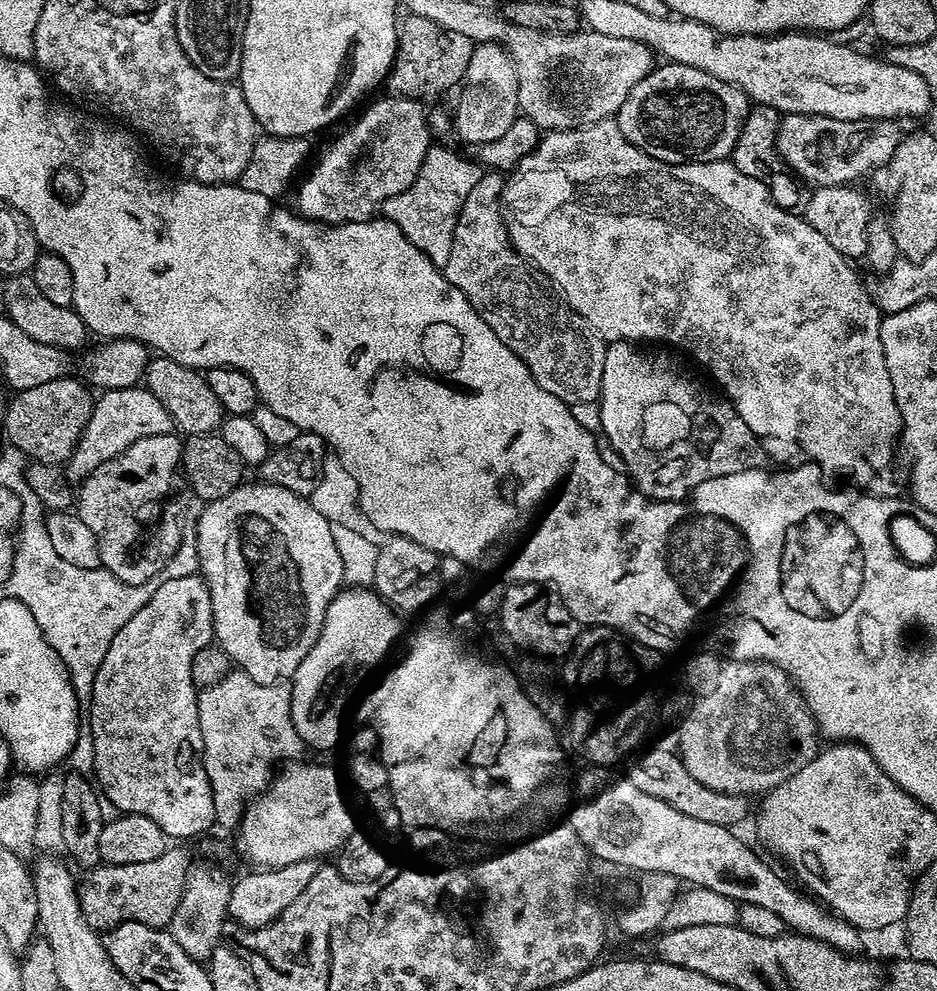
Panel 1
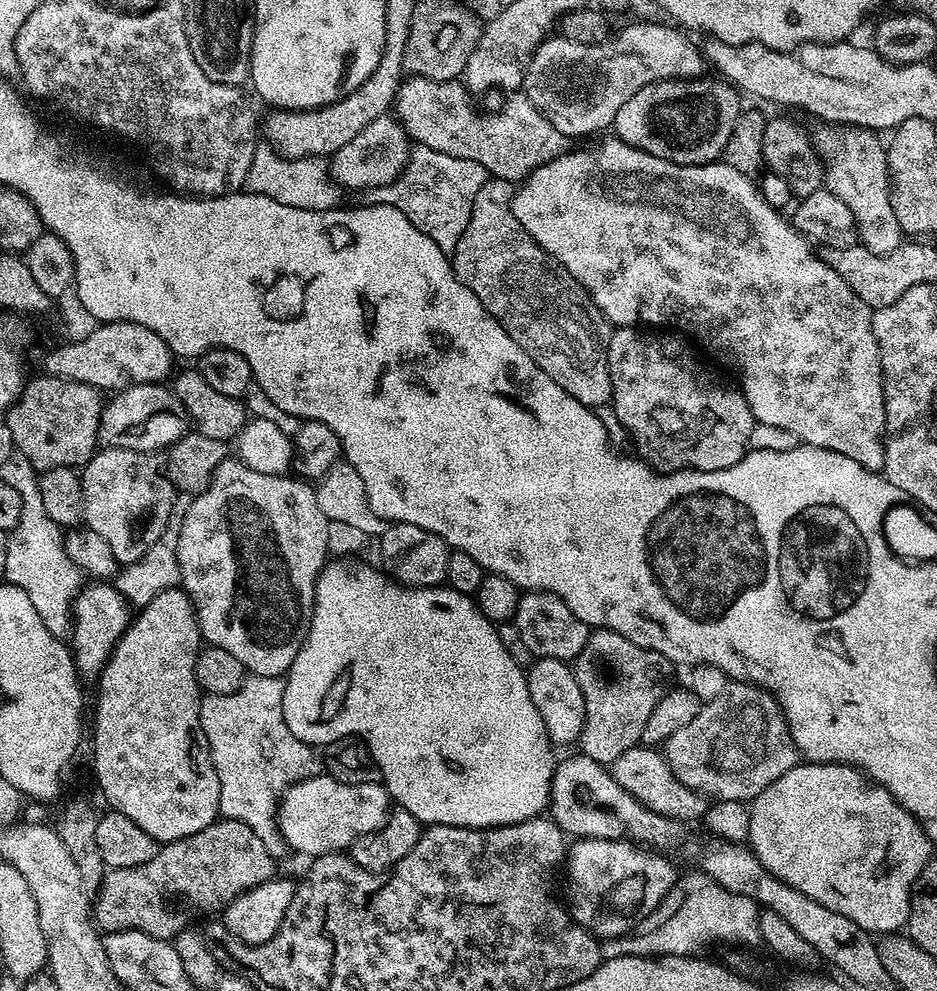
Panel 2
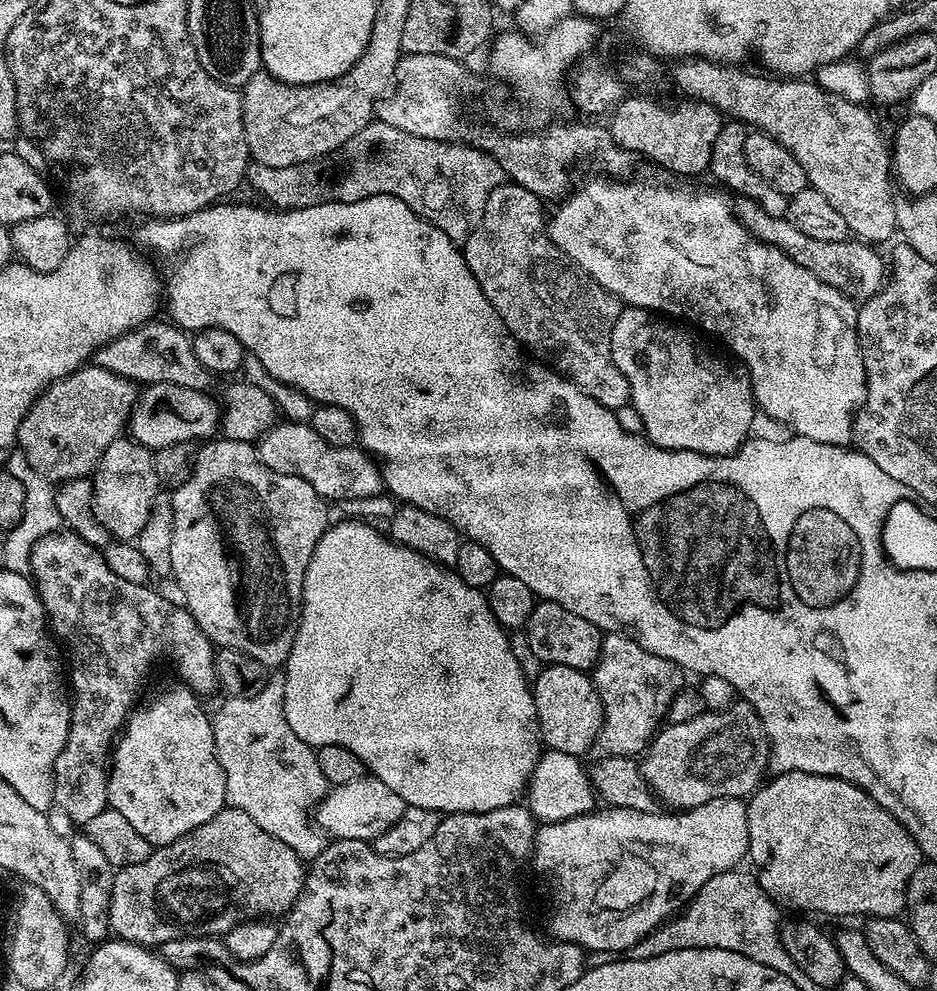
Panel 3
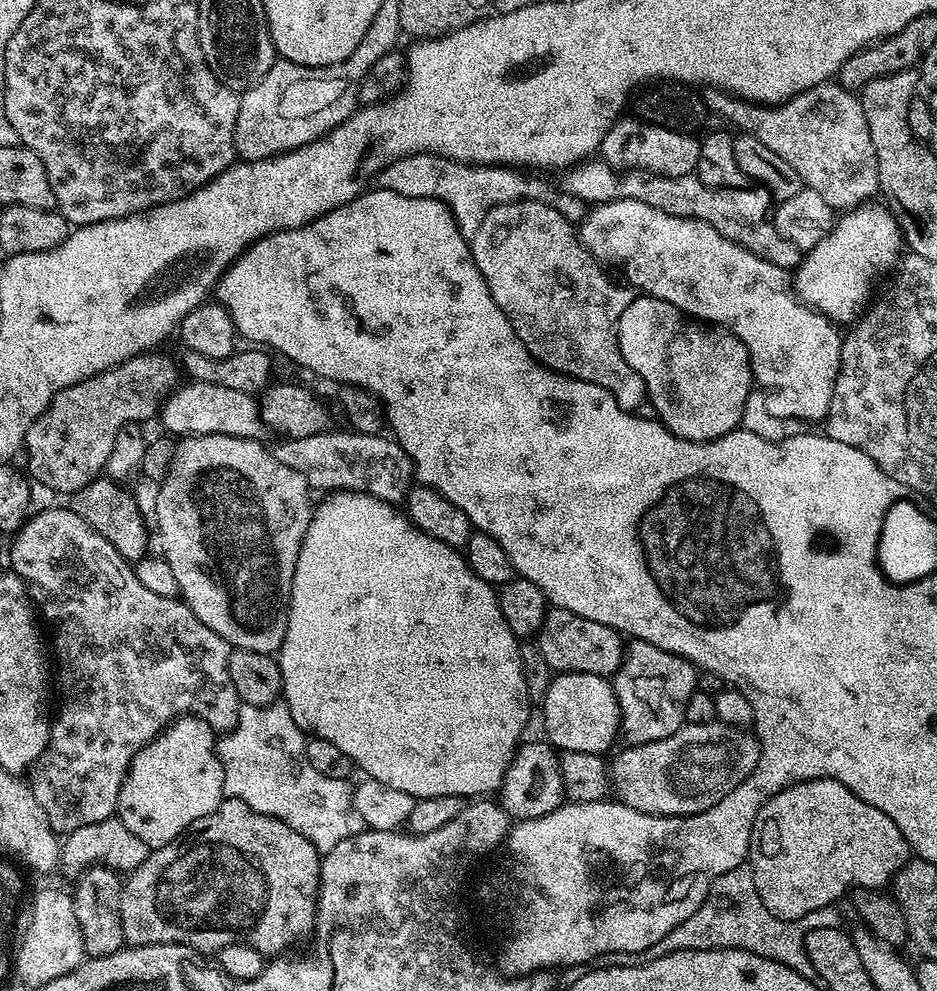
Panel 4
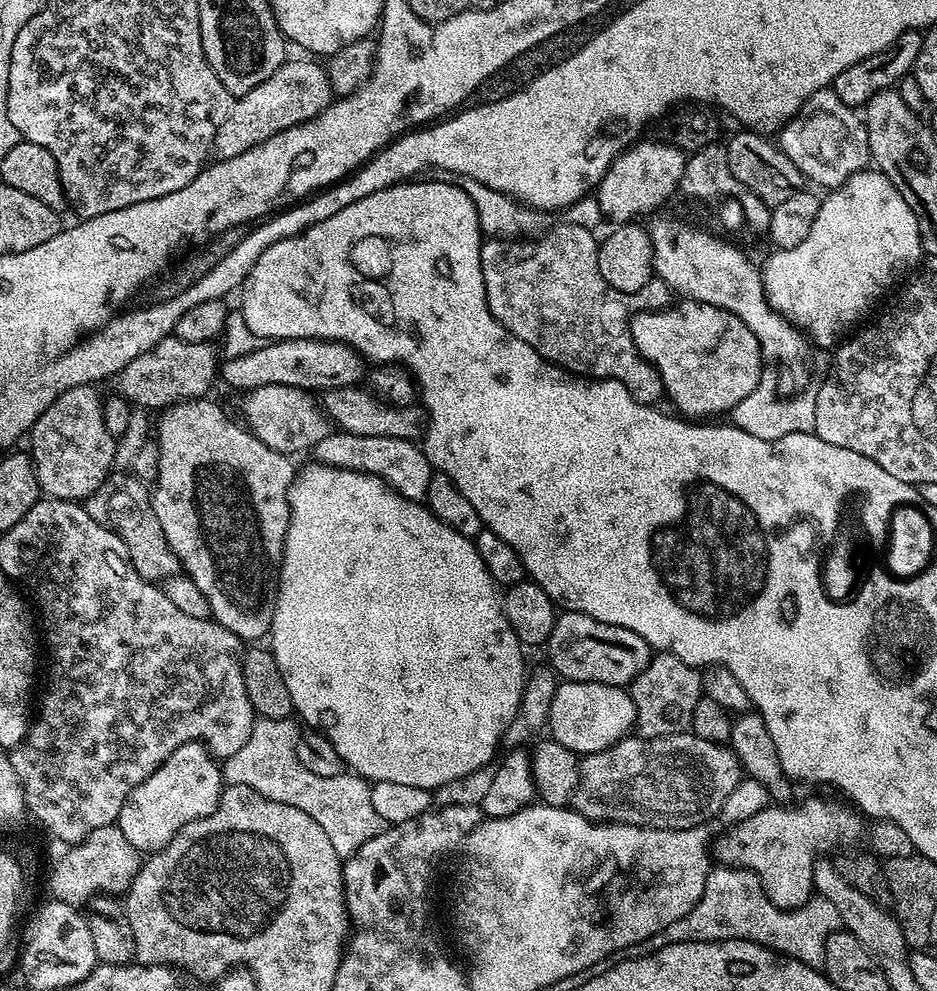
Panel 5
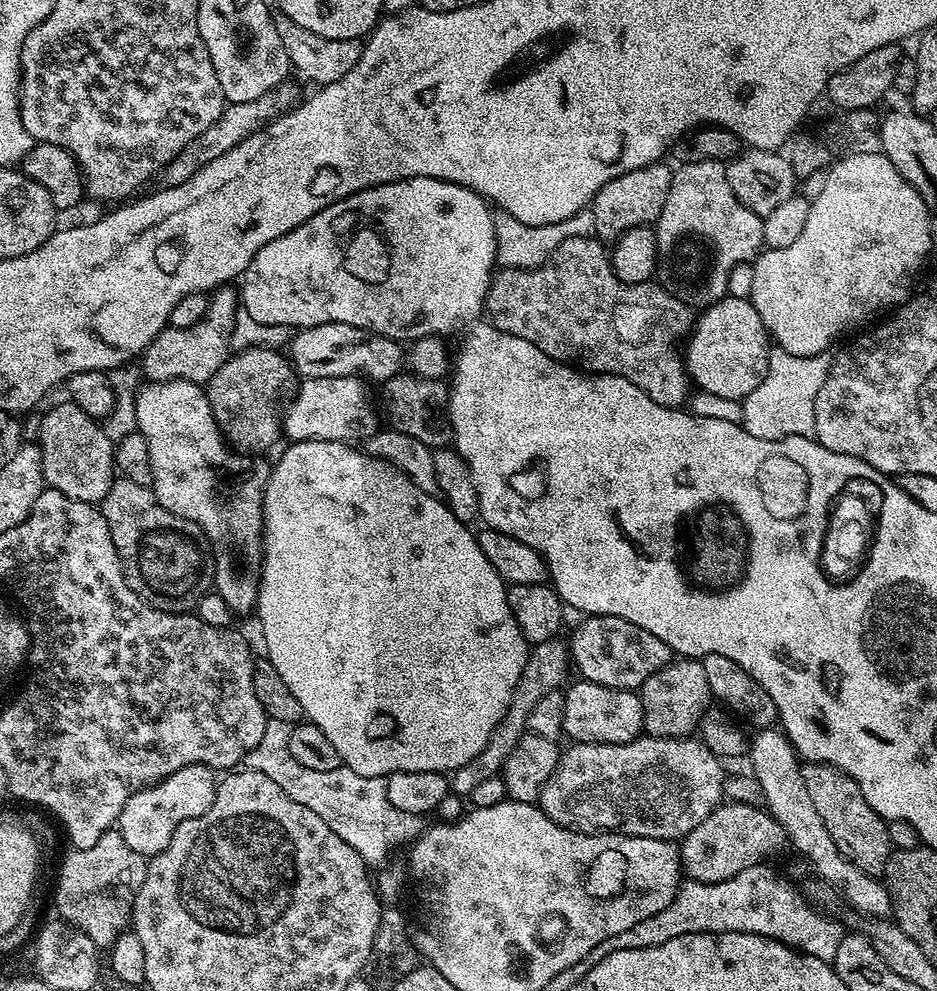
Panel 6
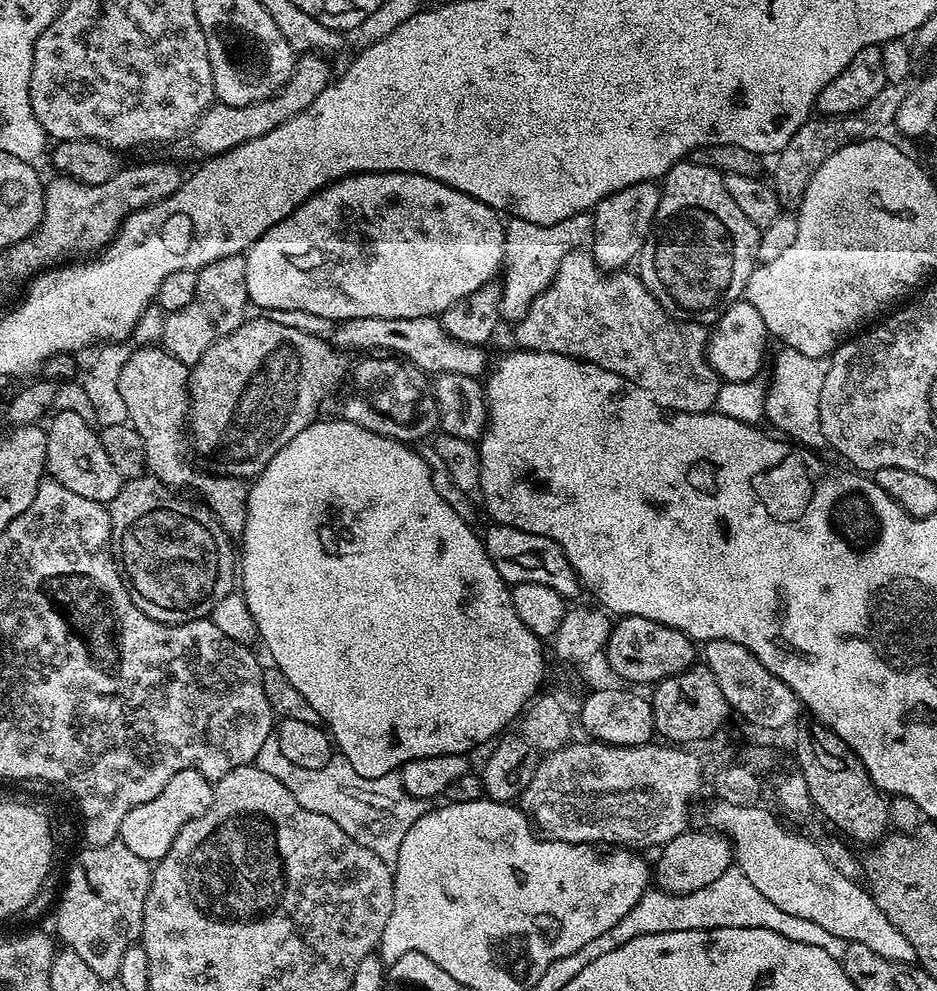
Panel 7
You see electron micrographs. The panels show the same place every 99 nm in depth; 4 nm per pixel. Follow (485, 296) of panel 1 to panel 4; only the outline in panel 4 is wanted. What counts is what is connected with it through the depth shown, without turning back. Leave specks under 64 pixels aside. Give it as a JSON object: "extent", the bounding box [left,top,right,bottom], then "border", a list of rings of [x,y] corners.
{"extent":[470,200,646,412],"border":[[[510,200],[491,208],[486,218],[475,225],[470,243],[472,257],[478,270],[482,270],[488,293],[494,302],[498,302],[518,338],[535,360],[539,360],[545,368],[553,368],[576,380],[610,390],[610,394],[614,394],[614,402],[618,402],[622,410],[636,412],[643,409],[640,407],[645,407],[646,386],[626,358],[622,358],[616,337],[616,323],[622,310],[626,310],[632,301],[633,293],[627,287],[624,289],[612,284],[611,278],[600,269],[603,267],[584,249],[573,221],[543,200]]]}

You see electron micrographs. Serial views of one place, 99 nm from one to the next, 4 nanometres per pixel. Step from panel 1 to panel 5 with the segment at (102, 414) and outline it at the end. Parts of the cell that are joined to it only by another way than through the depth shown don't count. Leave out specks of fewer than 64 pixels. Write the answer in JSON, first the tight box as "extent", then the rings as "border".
{"extent":[240,384,330,454],"border":[[[267,384],[243,393],[244,401],[240,404],[243,423],[249,432],[253,432],[259,440],[266,442],[270,450],[278,450],[289,454],[304,452],[322,442],[330,431],[330,421],[323,411],[312,401],[311,391],[294,386],[278,386]]]}

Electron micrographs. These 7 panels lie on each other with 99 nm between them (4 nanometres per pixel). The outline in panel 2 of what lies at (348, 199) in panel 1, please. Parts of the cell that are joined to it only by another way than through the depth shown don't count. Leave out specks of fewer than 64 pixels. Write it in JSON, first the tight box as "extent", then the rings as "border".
{"extent":[330,114,410,190],"border":[[[385,114],[374,118],[362,134],[350,138],[346,146],[342,146],[331,157],[330,171],[333,180],[340,185],[341,189],[361,188],[367,190],[386,186],[404,173],[404,167],[408,164],[408,153],[410,151],[410,141],[408,134],[395,115]]]}

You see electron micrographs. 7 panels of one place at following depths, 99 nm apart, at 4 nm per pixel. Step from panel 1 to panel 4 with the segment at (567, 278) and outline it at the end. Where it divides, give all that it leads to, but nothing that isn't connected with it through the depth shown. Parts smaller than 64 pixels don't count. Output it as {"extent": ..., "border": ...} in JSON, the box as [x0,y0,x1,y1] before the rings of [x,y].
{"extent":[578,200,842,422],"border":[[[615,200],[609,204],[595,205],[579,221],[578,235],[584,249],[596,261],[609,260],[617,264],[629,280],[627,283],[637,293],[670,302],[686,316],[733,332],[748,348],[753,381],[772,392],[763,397],[765,408],[771,415],[805,422],[820,422],[827,417],[834,382],[840,373],[842,332],[831,320],[797,296],[793,281],[785,269],[758,258],[758,254],[750,254],[750,250],[730,242],[730,238],[718,234],[718,230],[706,222],[678,218],[674,214],[654,210],[654,206],[646,206],[646,202]]]}

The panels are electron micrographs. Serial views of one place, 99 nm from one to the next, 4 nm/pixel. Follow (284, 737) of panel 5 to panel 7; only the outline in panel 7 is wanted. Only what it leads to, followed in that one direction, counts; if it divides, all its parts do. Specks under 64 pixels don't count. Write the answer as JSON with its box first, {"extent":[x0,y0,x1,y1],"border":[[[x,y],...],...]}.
{"extent":[254,738,430,865],"border":[[[275,738],[262,742],[262,750],[258,750],[254,761],[257,768],[266,770],[266,774],[278,778],[306,810],[314,810],[318,814],[326,814],[350,838],[357,840],[362,846],[374,850],[378,858],[388,865],[395,865],[398,850],[402,846],[402,838],[406,838],[406,830],[422,814],[430,811],[429,801],[419,800],[404,791],[399,775],[383,776],[382,778],[362,778],[343,758],[333,758],[326,762],[324,768],[306,770],[302,766],[294,766],[286,754],[282,754],[282,746],[278,746]]]}

